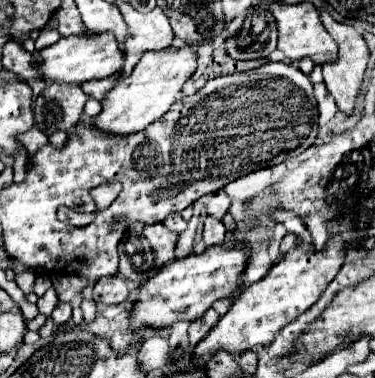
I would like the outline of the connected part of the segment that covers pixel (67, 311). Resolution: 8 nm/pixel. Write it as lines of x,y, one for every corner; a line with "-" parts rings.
60,302
60,304
54,308
54,312
52,312
52,320
54,320
54,324
58,324
58,326
66,324
66,322
70,320
70,316
72,316
72,304
68,304
68,302

